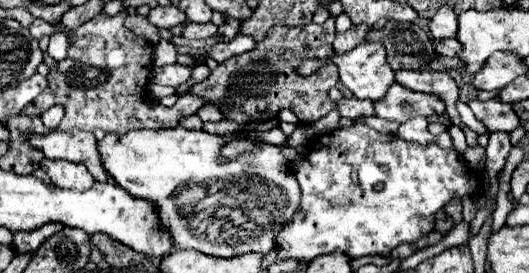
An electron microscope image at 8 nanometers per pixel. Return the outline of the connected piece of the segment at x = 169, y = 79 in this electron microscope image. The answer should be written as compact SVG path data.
M181 64L155 68L153 74L151 74L151 82L173 86L173 88L177 88L183 82L187 82L189 78L191 78L191 68L189 66L181 66Z

